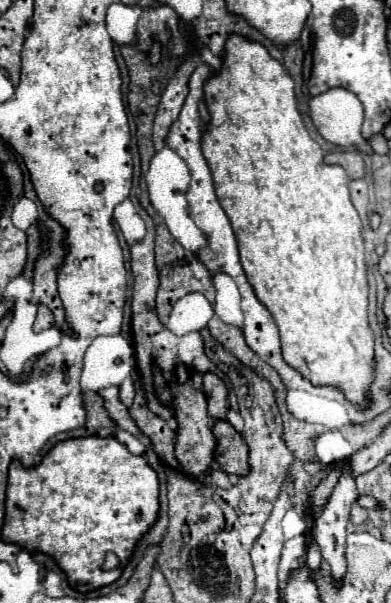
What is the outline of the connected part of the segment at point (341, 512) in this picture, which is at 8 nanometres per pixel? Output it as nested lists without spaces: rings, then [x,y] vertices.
[[[348,463],[340,467],[340,479],[316,519],[314,537],[318,545],[322,547],[322,559],[328,563],[332,577],[340,581],[346,573],[346,561],[344,561],[344,541],[346,541],[346,523],[350,517],[352,503],[358,501],[358,489],[356,481],[352,477],[352,469]]]

